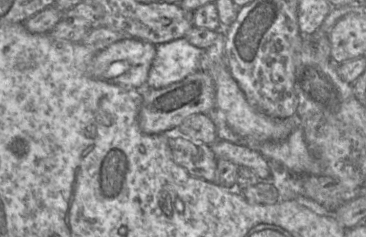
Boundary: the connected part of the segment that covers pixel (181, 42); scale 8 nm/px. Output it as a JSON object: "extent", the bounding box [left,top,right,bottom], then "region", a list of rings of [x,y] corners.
{"extent":[146,37,203,89],"region":[[[184,37],[156,45],[156,55],[149,70],[146,86],[161,89],[185,79],[199,69],[202,55],[203,50],[190,44]]]}

